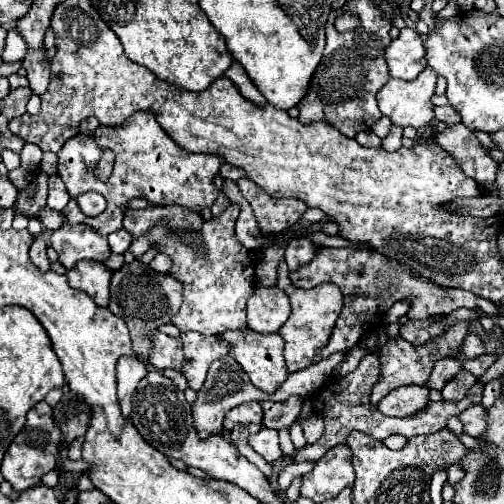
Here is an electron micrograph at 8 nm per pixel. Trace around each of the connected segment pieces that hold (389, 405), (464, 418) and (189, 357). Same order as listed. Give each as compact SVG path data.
M401 386L383 396L377 408L385 416L405 418L423 410L427 402L429 402L429 390L425 386Z
M475 404L467 410L463 410L463 414L459 414L459 420L463 422L463 430L469 436L479 436L483 434L483 406Z
M197 332L181 334L183 340L183 376L187 378L189 388L201 390L205 374L211 362L228 354L228 343L221 336L204 336Z

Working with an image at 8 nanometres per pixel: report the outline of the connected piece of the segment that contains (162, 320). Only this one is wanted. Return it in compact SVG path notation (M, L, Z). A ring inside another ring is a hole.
M133 260L131 264L125 264L113 272L109 310L115 316L123 318L123 322L131 330L131 342L135 346L135 352L141 358L147 358L147 350L151 348L149 332L155 332L161 324L169 324L171 316L177 314L181 300L183 300L181 282L177 282L175 278L167 278L167 274L149 270L147 264Z

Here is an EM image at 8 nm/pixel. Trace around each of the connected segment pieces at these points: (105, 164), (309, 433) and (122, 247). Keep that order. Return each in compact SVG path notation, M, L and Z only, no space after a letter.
M105 150L103 156L101 156L101 160L95 166L95 176L99 180L107 180L109 174L111 174L111 170L113 170L113 152L111 150Z
M311 414L301 420L301 430L307 444L315 444L323 434L323 418L319 414Z
M117 230L117 232L113 232L111 236L109 236L109 248L111 248L111 252L115 252L115 254L125 254L127 250L129 250L129 244L131 244L131 234L127 234L127 230Z

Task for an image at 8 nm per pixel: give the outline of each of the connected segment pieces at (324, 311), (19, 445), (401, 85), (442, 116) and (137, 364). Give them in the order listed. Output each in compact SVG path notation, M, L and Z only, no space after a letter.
M283 260L279 262L277 270L279 270L277 286L285 294L289 294L289 300L291 300L291 316L281 326L279 334L285 340L287 370L289 372L297 372L297 370L303 370L303 368L307 368L311 364L317 364L321 360L321 348L327 346L331 330L333 330L333 326L335 326L337 318L339 318L343 296L341 296L341 290L335 284L329 284L329 282L327 284L319 284L313 290L301 290L301 288L291 286L289 270L287 270L287 264Z
M37 402L27 412L25 428L19 432L19 438L15 438L15 442L11 442L11 446L7 450L7 458L3 458L1 474L13 486L13 490L17 490L17 492L29 490L29 488L41 484L41 478L49 470L55 470L57 456L59 456L59 442L61 440L63 440L63 436L59 434L59 428L53 422L51 406L47 402Z
M429 66L423 70L423 74L419 74L419 78L415 78L411 82L391 78L377 94L381 114L399 126L413 126L413 128L429 126L429 122L433 120L433 108L435 108L431 102L431 98L435 94L435 82L437 82L437 74Z
M449 104L435 108L435 120L443 122L443 124L447 124L447 126L453 126L453 124L459 124L459 122L461 122L459 114L457 114Z
M119 358L117 362L117 402L125 418L131 416L131 394L139 380L147 374L147 366L137 358Z

